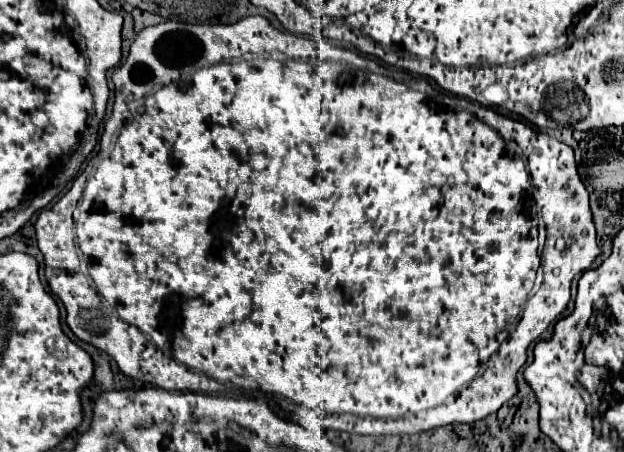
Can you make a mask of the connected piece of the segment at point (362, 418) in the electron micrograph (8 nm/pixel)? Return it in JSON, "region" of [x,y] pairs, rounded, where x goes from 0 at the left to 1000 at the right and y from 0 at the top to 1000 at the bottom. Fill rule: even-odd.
{"region":[[[397,35],[397,40],[391,40],[372,58],[353,58],[353,53],[333,58],[333,53],[298,53],[298,49],[260,49],[253,58],[237,58],[212,93],[208,119],[205,119],[202,137],[186,150],[179,181],[186,190],[186,221],[183,221],[179,257],[167,279],[160,334],[141,356],[138,372],[119,396],[112,420],[83,460],[74,460],[64,469],[64,478],[58,487],[58,527],[61,527],[61,549],[71,562],[74,619],[80,628],[83,646],[106,677],[106,690],[109,690],[106,712],[109,712],[112,730],[131,757],[141,757],[141,761],[167,774],[170,783],[176,783],[186,796],[186,805],[199,832],[234,845],[240,854],[250,854],[250,858],[269,863],[269,867],[304,863],[304,867],[327,867],[327,872],[362,872],[359,845],[372,845],[381,858],[420,863],[429,872],[446,872],[446,876],[465,881],[468,889],[497,903],[502,931],[503,927],[514,931],[522,951],[561,960],[599,960],[599,965],[609,965],[609,960],[670,960],[679,951],[718,942],[724,934],[740,934],[740,938],[766,934],[766,929],[779,925],[782,916],[795,912],[811,885],[817,885],[827,872],[827,823],[843,801],[843,774],[846,774],[849,757],[862,752],[878,730],[878,721],[901,695],[901,686],[910,677],[910,664],[913,664],[917,615],[923,606],[939,602],[946,593],[946,584],[952,580],[952,571],[962,562],[962,549],[955,540],[955,509],[952,509],[952,491],[949,491],[949,473],[946,473],[946,456],[942,456],[942,434],[939,438],[923,438],[923,434],[917,438],[917,429],[936,429],[939,412],[933,407],[933,398],[926,389],[920,332],[913,323],[907,323],[904,314],[897,314],[891,305],[878,305],[878,296],[853,288],[849,279],[837,274],[833,265],[814,261],[814,257],[795,248],[792,239],[782,239],[782,235],[772,235],[766,226],[753,226],[753,221],[744,221],[734,212],[708,208],[708,199],[689,190],[679,177],[673,177],[673,181],[670,181],[670,173],[660,177],[660,168],[654,159],[622,155],[612,146],[606,146],[603,155],[583,155],[580,159],[580,124],[574,115],[522,97],[519,88],[495,88],[484,84],[484,80],[474,80],[474,75],[465,75],[465,71],[449,71],[423,35]],[[865,482],[872,487],[872,500],[878,513],[875,544],[869,558],[869,580],[865,580],[872,593],[872,624],[856,655],[848,655],[854,642],[859,597],[862,597],[862,487]],[[128,566],[135,566],[141,580],[141,602],[144,602],[144,611],[157,637],[157,650],[154,650],[154,637],[147,633],[147,619],[128,611],[128,575],[131,575]]]}

